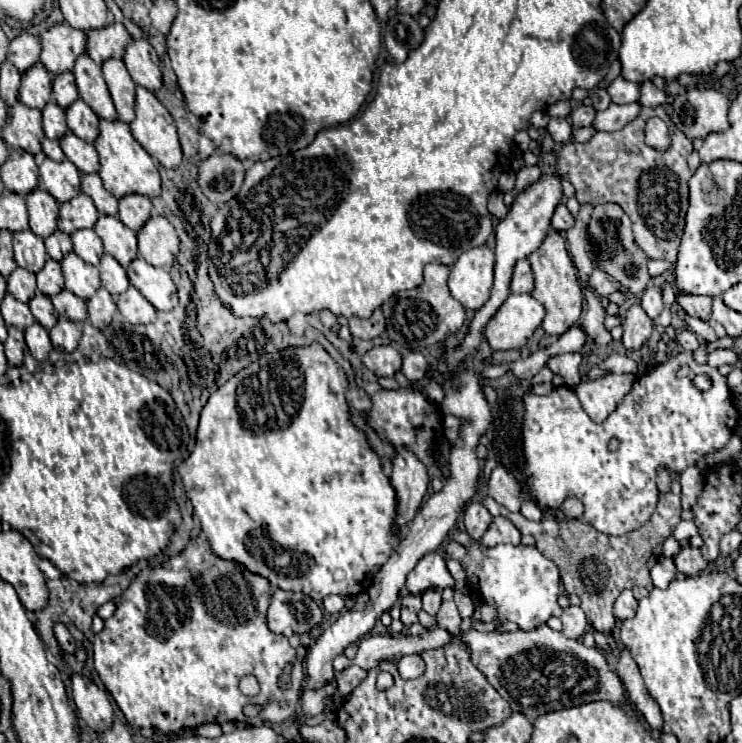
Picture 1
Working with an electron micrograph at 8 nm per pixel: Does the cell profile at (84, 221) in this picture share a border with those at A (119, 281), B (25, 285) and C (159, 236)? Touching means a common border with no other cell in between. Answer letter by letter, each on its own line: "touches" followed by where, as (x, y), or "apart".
A: apart
B: apart
C: apart

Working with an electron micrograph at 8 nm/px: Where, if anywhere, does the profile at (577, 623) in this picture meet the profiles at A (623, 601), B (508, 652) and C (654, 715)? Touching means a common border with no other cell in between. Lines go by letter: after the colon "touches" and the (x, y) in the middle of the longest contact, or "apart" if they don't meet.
A: apart
B: touches (569, 637)
C: apart

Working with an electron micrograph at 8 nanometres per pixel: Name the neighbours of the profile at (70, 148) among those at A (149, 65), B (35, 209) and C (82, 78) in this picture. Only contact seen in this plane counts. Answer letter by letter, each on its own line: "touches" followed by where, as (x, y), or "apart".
A: apart
B: apart
C: apart

